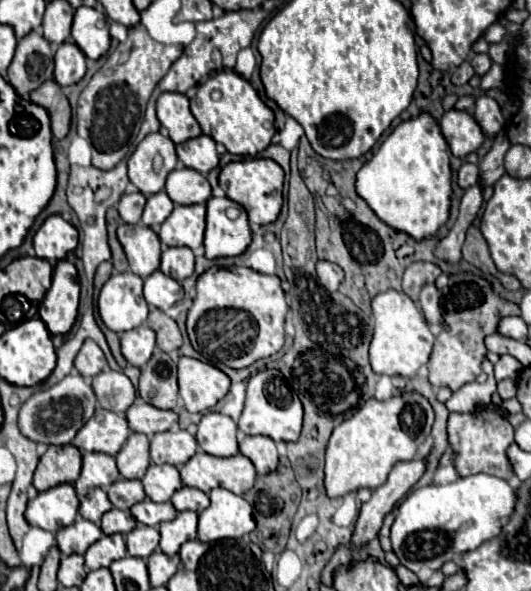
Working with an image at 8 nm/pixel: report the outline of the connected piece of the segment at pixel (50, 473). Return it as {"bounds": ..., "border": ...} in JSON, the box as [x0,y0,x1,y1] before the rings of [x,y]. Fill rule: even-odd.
{"bounds":[33,444,81,492],"border":[[[73,444],[49,446],[35,470],[33,486],[43,492],[57,484],[73,484],[81,474],[81,450]]]}

